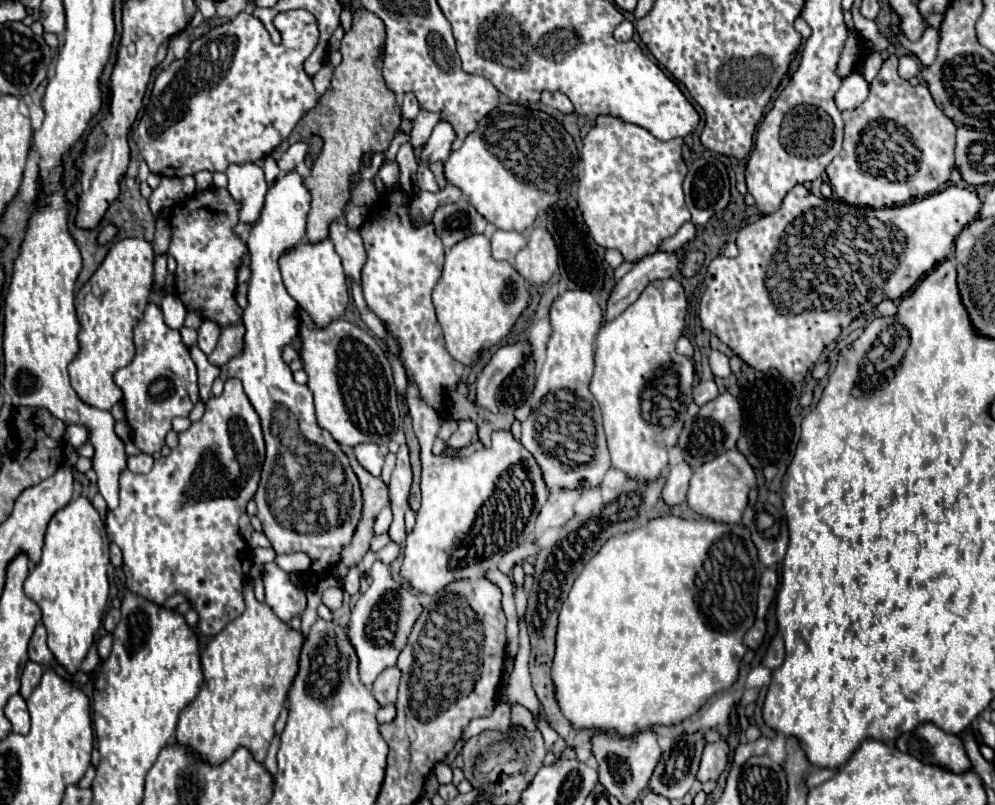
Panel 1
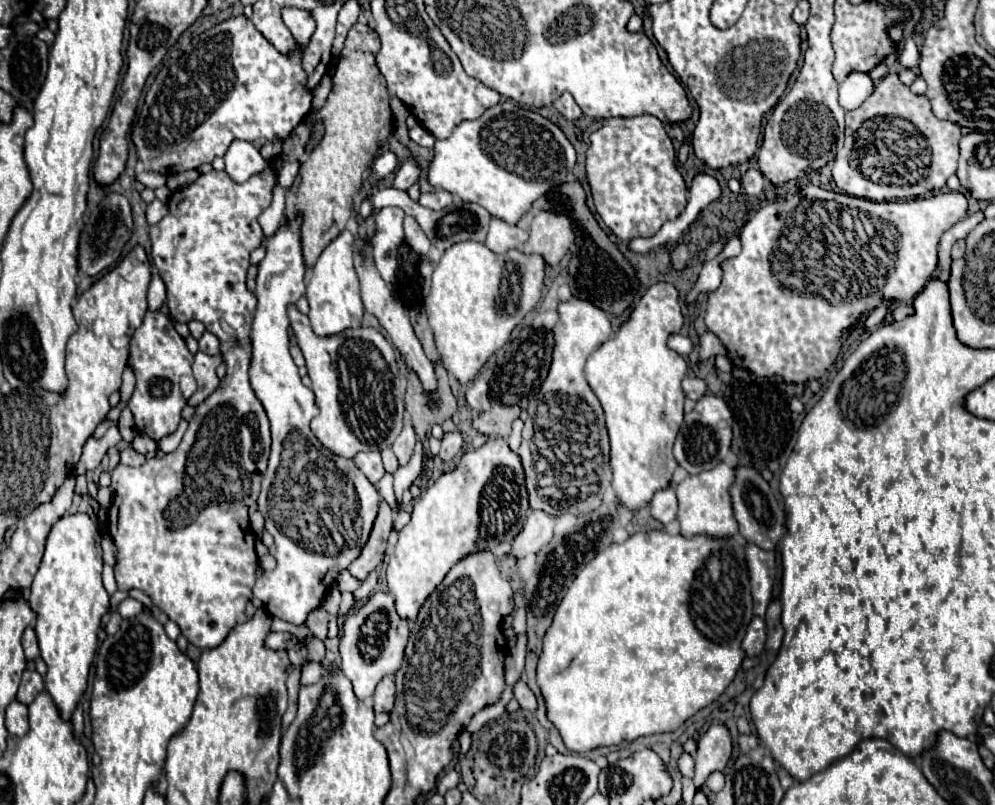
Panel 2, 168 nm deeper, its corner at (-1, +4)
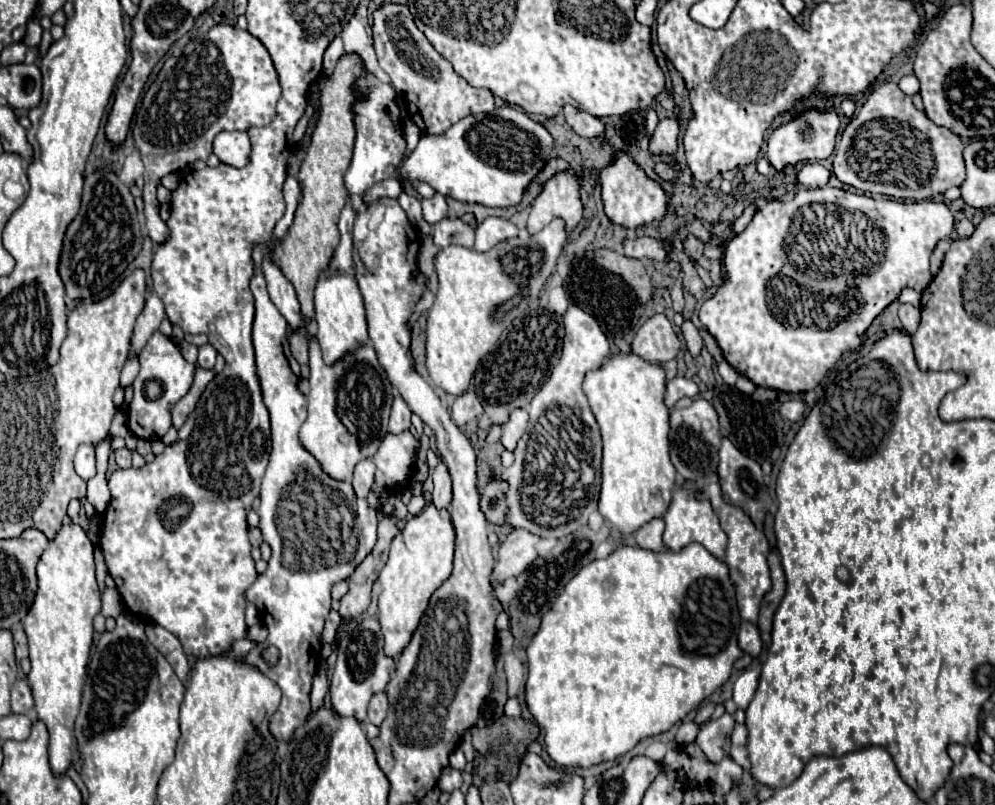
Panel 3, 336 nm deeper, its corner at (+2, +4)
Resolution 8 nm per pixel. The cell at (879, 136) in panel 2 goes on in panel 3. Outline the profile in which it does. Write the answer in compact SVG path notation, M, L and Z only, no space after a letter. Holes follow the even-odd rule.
M885 82L867 96L859 114L843 130L833 158L833 174L843 184L867 194L885 194L895 200L929 200L941 196L949 186L961 186L965 180L961 152L963 140L957 134L933 124L895 82ZM873 124L883 124L883 130L871 128Z

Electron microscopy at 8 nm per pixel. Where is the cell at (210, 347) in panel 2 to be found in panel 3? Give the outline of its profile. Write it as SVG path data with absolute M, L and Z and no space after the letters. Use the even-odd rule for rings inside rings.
M203 344L203 346L199 346L199 360L197 360L197 364L201 368L213 368L215 366L215 356L217 356L215 348L211 344Z

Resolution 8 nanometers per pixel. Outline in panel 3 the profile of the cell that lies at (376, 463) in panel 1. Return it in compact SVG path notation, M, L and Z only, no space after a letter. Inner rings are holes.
M365 458L361 462L357 462L355 470L353 470L353 488L355 488L355 494L365 498L373 486L373 480L375 480L375 464L371 458Z

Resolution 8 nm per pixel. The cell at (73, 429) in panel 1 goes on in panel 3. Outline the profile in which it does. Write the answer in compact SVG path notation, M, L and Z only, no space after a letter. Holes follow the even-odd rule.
M153 292L153 294L147 296L145 308L143 308L143 312L139 314L139 318L135 322L135 330L133 330L133 336L131 336L131 356L137 356L143 350L145 342L159 328L159 324L161 324L163 318L165 318L163 302Z

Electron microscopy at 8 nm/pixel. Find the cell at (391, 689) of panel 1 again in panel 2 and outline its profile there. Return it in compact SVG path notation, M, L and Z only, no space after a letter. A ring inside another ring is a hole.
M386 676L374 692L374 698L372 698L374 712L390 712L394 706L394 694L396 694L394 676Z

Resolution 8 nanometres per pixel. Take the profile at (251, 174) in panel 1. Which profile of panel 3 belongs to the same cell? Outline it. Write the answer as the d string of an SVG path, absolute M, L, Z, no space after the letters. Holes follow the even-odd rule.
M219 132L213 140L213 152L223 164L243 168L249 162L251 142L247 132Z

